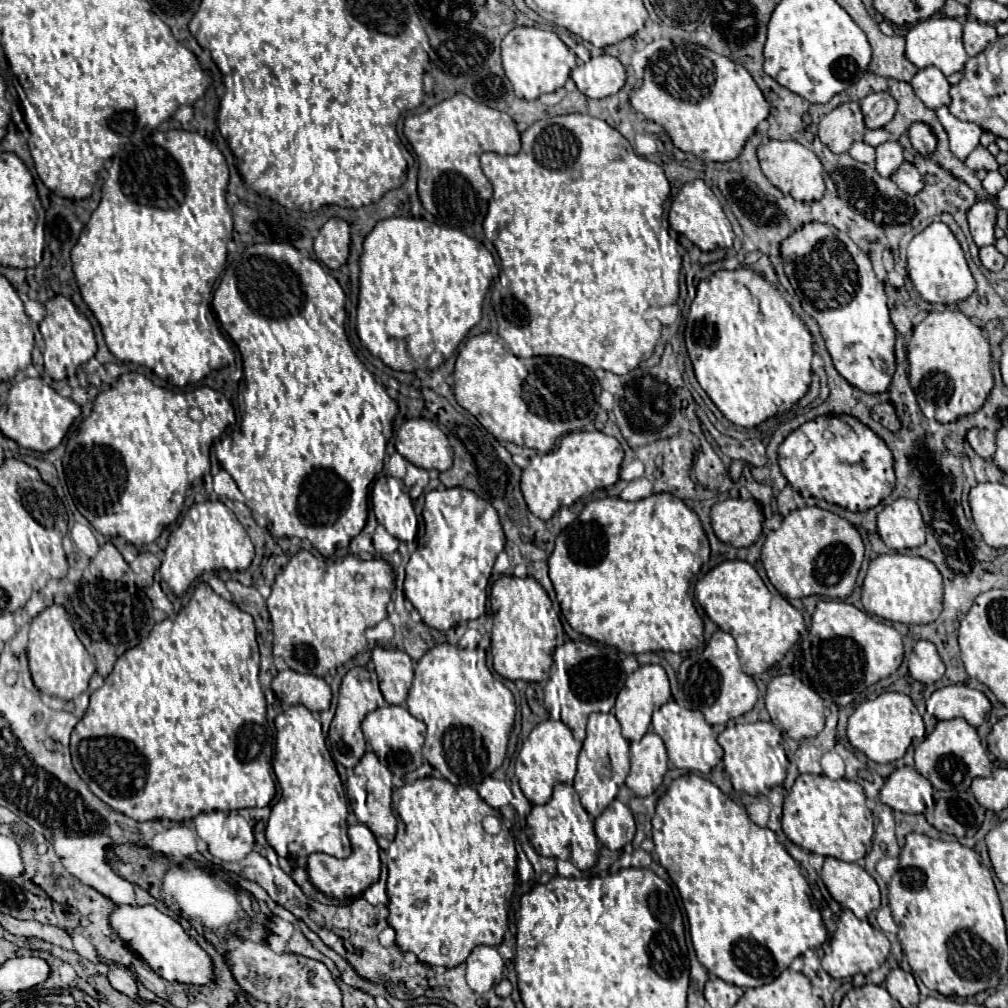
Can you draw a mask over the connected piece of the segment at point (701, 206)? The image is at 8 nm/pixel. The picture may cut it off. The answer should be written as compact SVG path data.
M692 180L680 188L680 192L676 194L676 198L670 206L668 220L670 220L672 230L684 234L700 250L716 250L716 248L730 248L732 246L732 240L734 240L732 224L726 218L718 198L710 190L710 186L706 186L704 180Z

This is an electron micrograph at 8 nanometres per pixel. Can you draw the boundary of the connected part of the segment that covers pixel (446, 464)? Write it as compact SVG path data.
M412 418L404 422L396 434L396 450L424 470L448 470L452 466L454 450L446 434L436 422L426 418Z

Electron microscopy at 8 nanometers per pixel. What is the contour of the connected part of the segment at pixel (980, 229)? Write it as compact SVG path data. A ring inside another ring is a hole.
M978 198L974 202L974 206L968 212L968 224L970 224L970 232L972 238L978 246L988 246L994 244L994 226L998 220L998 202L996 198L992 200L982 200Z

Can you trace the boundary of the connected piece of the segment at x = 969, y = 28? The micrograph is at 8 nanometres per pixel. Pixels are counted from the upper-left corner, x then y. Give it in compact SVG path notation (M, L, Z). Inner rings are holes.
M968 18L964 22L964 48L968 56L980 54L988 44L992 44L998 38L996 28L992 24Z

